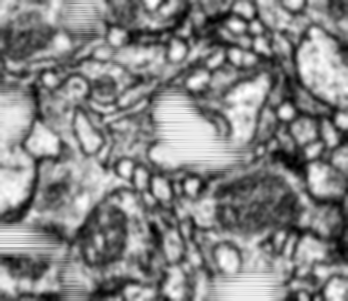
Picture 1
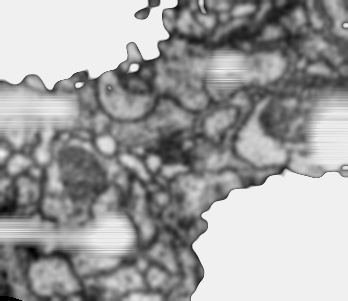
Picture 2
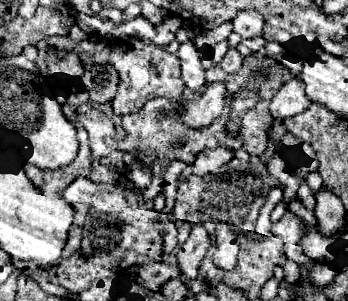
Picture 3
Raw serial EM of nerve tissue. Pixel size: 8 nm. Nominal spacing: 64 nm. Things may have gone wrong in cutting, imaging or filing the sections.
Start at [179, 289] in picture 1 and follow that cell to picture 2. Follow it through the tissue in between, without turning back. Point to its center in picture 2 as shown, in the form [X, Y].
[155, 277]

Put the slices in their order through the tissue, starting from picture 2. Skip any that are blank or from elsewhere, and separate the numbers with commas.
2, 3, 1

